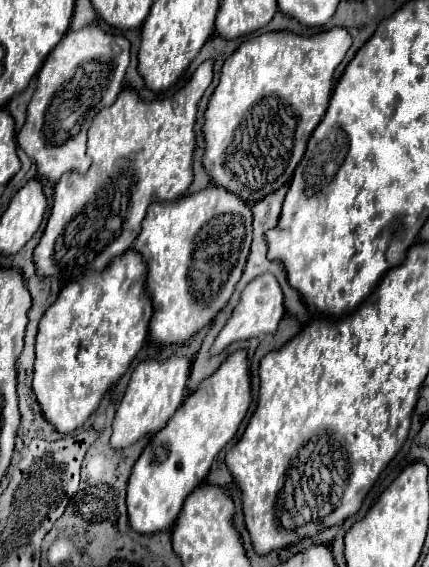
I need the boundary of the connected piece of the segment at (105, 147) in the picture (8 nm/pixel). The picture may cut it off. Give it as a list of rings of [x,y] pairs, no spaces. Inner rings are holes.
[[[212,59],[204,61],[194,71],[188,85],[184,85],[178,93],[174,93],[174,97],[168,99],[144,101],[134,89],[122,89],[114,105],[102,109],[94,117],[88,129],[88,155],[92,157],[92,167],[86,175],[68,171],[56,183],[54,207],[50,211],[50,219],[40,239],[40,245],[34,253],[36,271],[40,275],[56,277],[62,283],[68,283],[76,281],[80,275],[86,275],[90,271],[102,271],[114,257],[122,255],[134,245],[140,233],[140,223],[152,199],[172,201],[188,191],[192,183],[192,161],[196,149],[196,111],[198,101],[212,83],[212,67]]]

